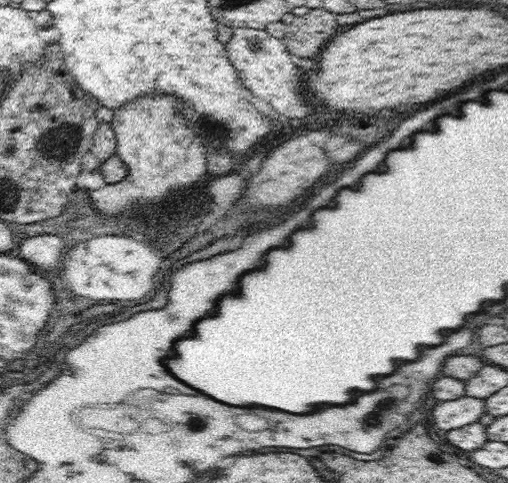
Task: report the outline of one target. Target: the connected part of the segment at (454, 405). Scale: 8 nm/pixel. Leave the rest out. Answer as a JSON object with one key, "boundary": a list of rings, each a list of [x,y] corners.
{"boundary":[[[463,396],[457,400],[439,402],[432,414],[437,428],[449,431],[477,422],[485,414],[485,404],[483,400]]]}

